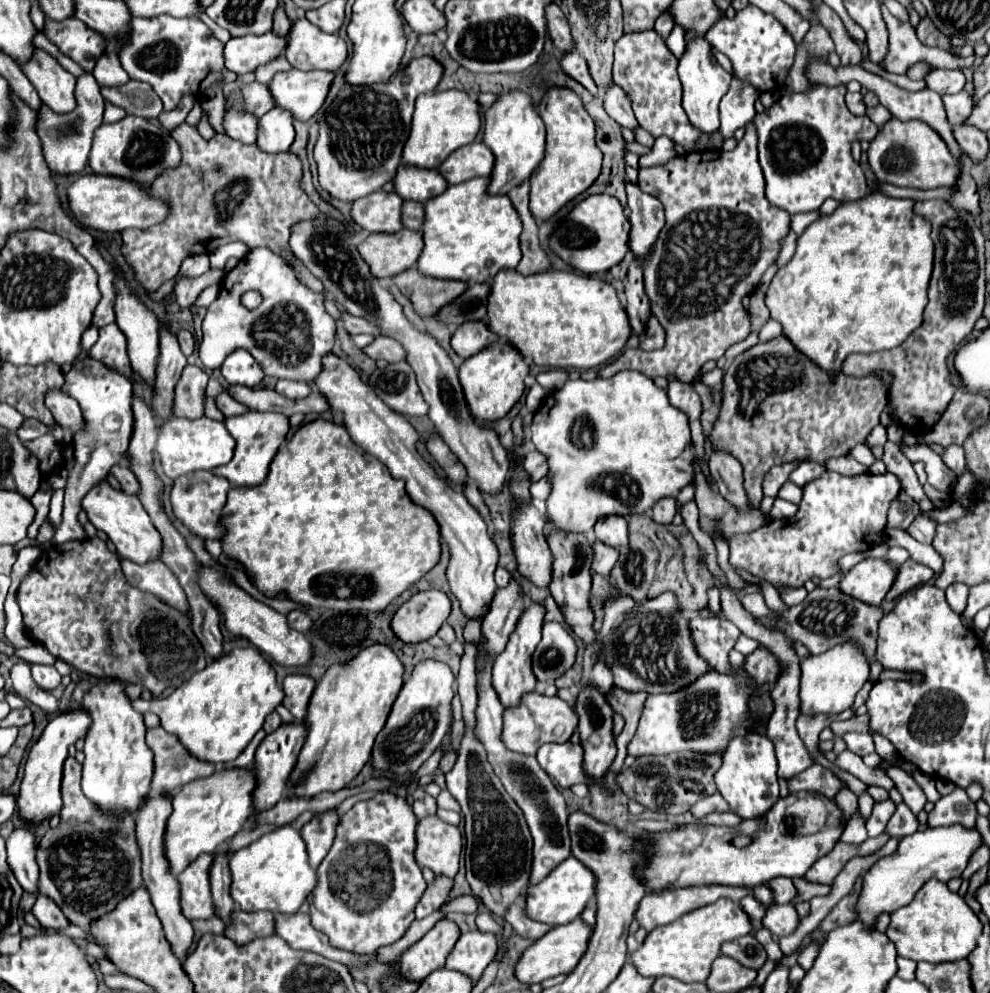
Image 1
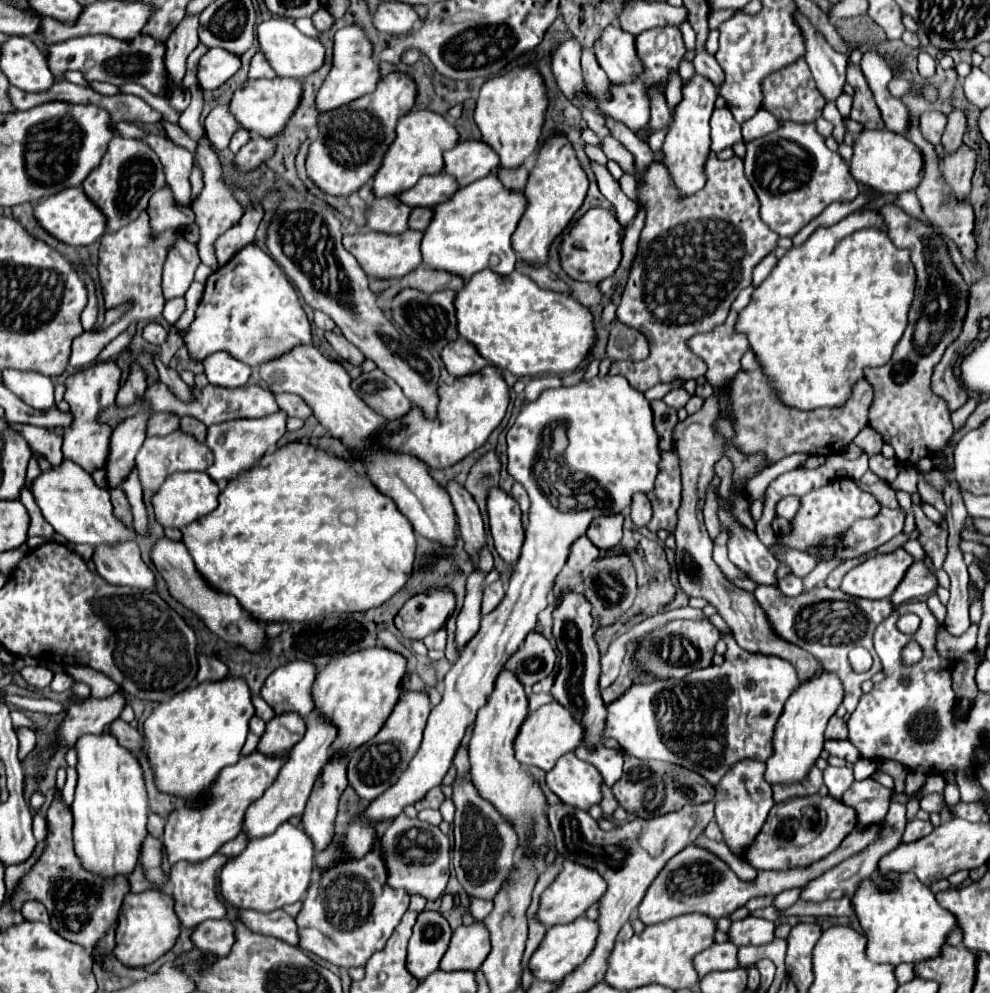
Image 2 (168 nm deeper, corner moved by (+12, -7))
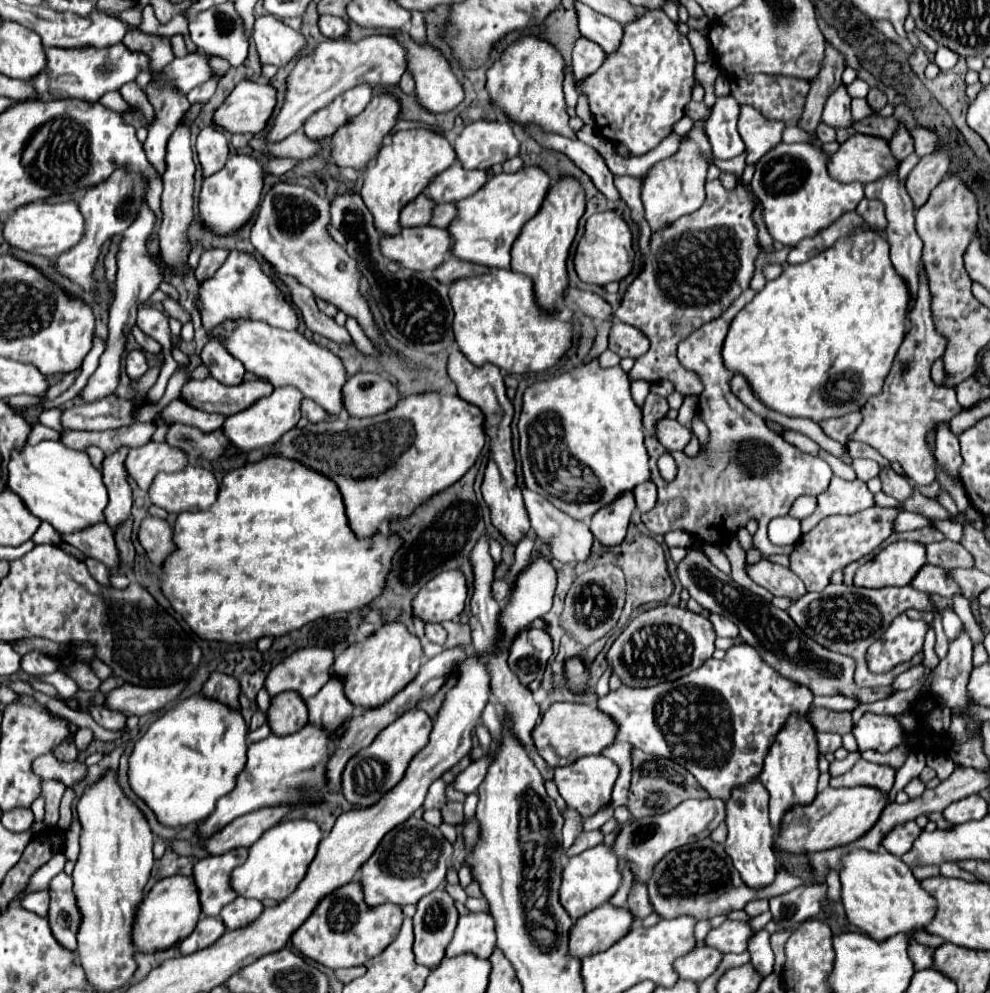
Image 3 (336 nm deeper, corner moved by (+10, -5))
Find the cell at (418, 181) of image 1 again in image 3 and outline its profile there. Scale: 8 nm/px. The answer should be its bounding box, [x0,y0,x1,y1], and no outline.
[424,163,488,203]

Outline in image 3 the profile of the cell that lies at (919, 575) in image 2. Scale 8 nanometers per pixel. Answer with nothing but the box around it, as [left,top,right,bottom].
[912,565,960,597]

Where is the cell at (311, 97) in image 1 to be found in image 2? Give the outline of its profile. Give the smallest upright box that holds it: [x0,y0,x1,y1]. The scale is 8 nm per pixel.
[230,77,302,137]

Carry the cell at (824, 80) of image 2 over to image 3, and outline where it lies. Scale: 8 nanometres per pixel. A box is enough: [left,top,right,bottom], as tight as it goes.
[822,87,854,131]

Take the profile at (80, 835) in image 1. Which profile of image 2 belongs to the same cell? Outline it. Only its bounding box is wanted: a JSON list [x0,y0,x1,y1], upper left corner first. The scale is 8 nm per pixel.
[10,791,130,951]

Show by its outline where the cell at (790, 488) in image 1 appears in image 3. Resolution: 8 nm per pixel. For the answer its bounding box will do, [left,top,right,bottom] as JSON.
[790,495,816,521]

